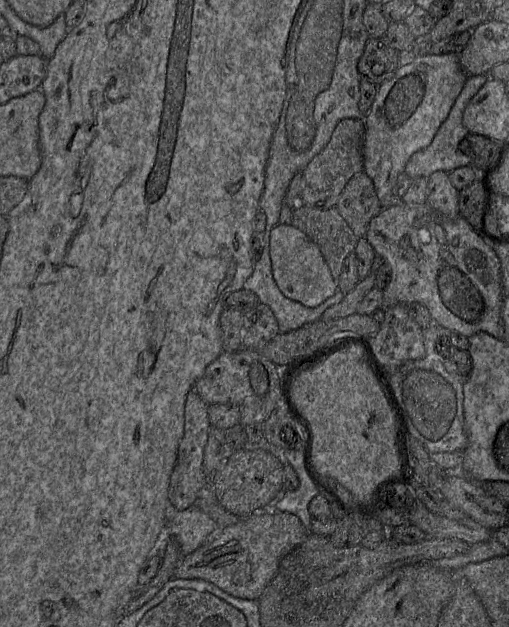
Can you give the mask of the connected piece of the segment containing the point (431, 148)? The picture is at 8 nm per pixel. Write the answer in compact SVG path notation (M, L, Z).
M490 71L486 74L479 74L468 77L460 94L452 105L447 118L439 127L431 143L425 148L415 152L408 160L404 172L412 179L417 177L429 177L435 171L449 173L457 167L472 165L472 159L459 149L459 144L468 134L467 128L463 125L463 112L470 99L479 91L490 77Z

